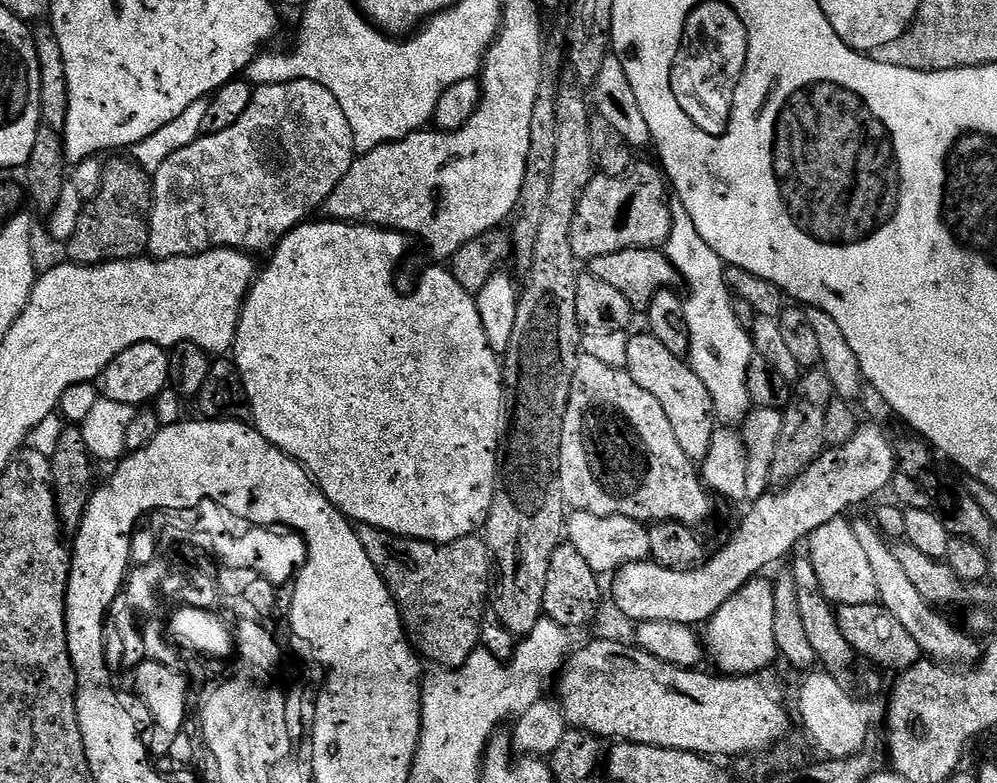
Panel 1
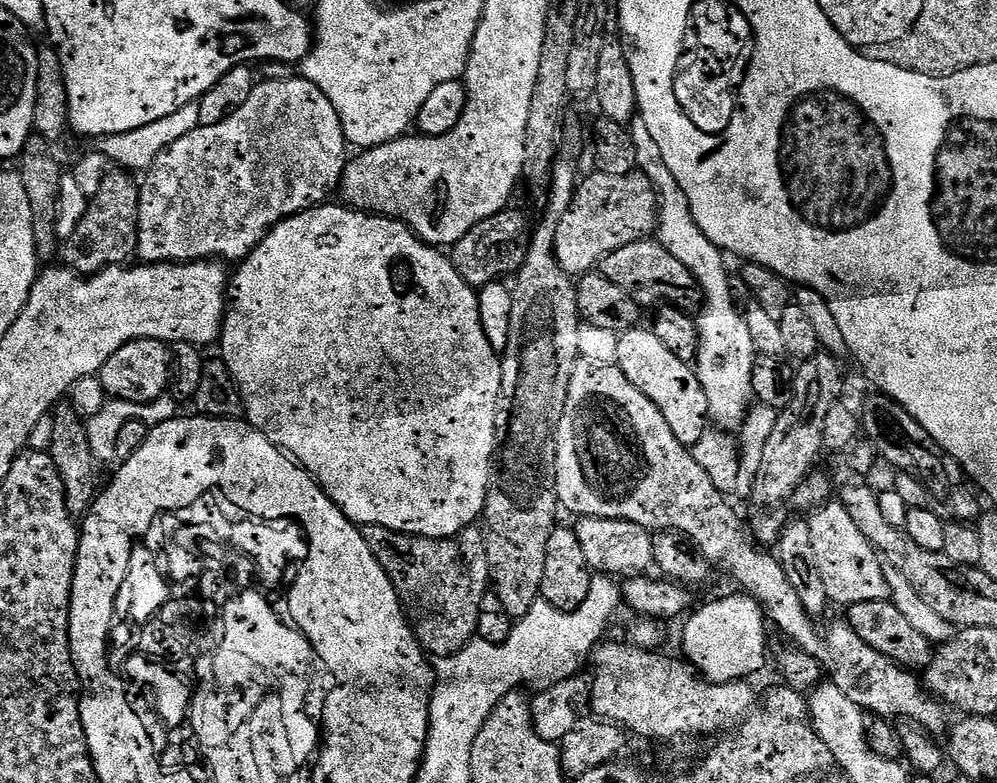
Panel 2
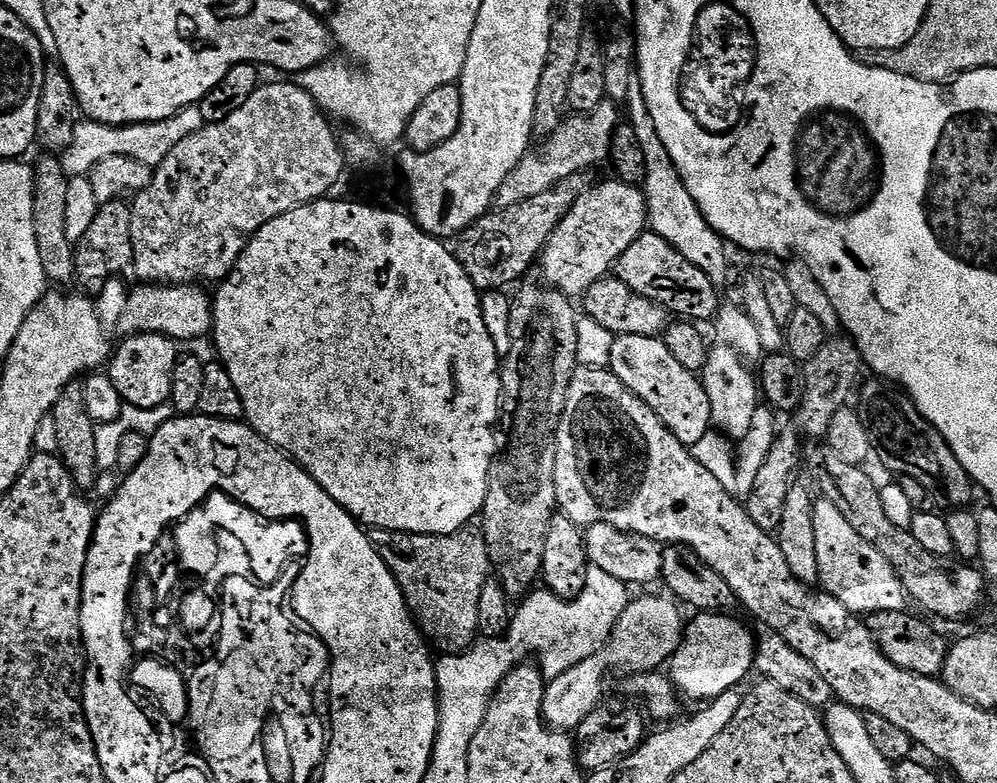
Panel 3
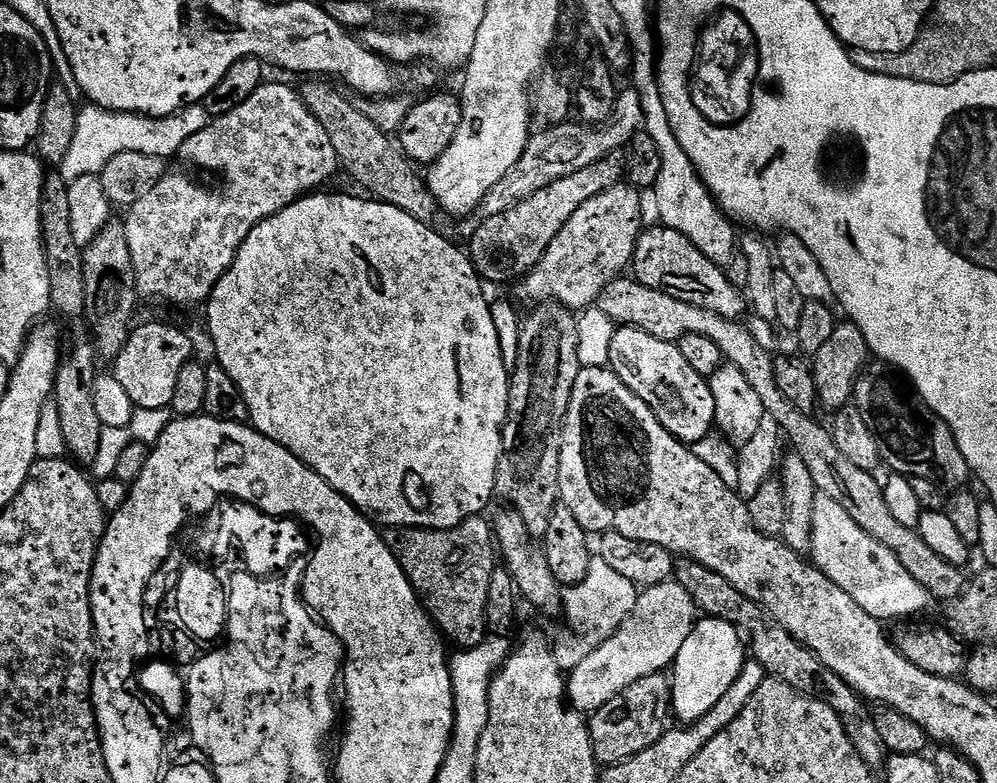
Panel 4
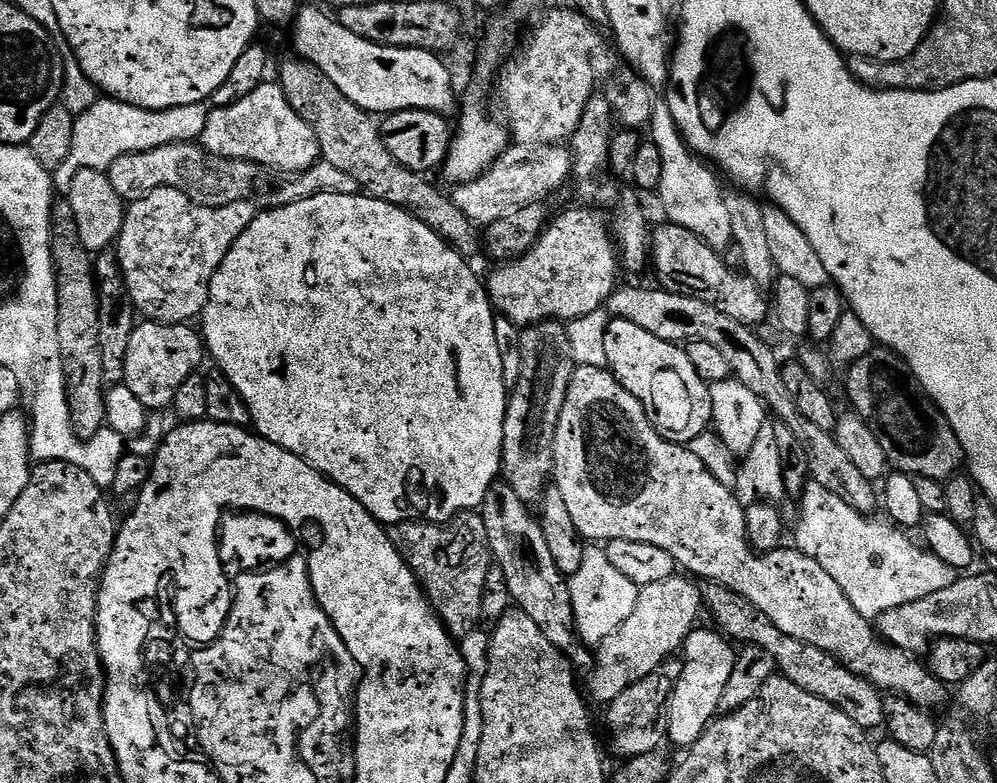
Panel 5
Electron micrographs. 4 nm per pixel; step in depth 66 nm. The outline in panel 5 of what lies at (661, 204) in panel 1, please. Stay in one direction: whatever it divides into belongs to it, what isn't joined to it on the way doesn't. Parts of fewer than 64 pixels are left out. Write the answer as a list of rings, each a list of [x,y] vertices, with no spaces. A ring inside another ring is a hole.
[[[579,206],[580,208],[572,208],[569,212],[564,212],[556,221],[554,219],[544,229],[537,243],[533,246],[529,252],[518,259],[509,263],[501,263],[496,268],[497,272],[492,277],[487,277],[486,287],[488,290],[488,299],[492,302],[492,307],[497,313],[502,314],[510,322],[514,322],[517,328],[523,330],[532,327],[533,324],[541,324],[544,320],[559,320],[561,322],[571,322],[582,318],[586,314],[594,314],[601,311],[607,305],[608,300],[611,298],[612,293],[616,291],[618,287],[618,281],[616,281],[616,264],[618,268],[618,245],[614,239],[613,233],[610,231],[610,224],[603,220],[599,216],[599,211],[593,210],[588,206]]]

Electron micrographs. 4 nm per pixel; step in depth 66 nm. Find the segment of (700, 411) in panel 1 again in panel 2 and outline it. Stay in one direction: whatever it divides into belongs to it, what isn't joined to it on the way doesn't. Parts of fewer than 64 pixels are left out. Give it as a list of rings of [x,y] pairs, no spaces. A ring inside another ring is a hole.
[[[637,326],[628,332],[619,333],[616,367],[662,410],[662,418],[670,422],[670,430],[674,430],[674,438],[685,446],[693,446],[699,442],[704,432],[710,427],[706,390],[702,390],[702,382],[697,378],[693,365],[682,362],[662,346],[662,341],[655,332],[644,326]]]

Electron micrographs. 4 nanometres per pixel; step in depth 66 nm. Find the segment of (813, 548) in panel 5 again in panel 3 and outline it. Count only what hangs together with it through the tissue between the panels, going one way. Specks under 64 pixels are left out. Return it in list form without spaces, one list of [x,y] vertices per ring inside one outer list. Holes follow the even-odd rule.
[[[822,506],[816,508],[816,517],[814,518],[814,542],[818,549],[818,570],[820,571],[820,584],[823,591],[829,592],[834,598],[838,598],[838,602],[842,602],[854,614],[871,614],[874,612],[902,612],[909,607],[910,597],[908,591],[904,589],[904,584],[898,578],[898,574],[890,566],[890,562],[886,562],[886,558],[874,546],[870,546],[870,542],[866,542],[866,538],[862,538],[858,534],[858,530],[854,530],[854,526],[850,526],[850,522],[846,522],[844,515],[839,510],[831,506]]]

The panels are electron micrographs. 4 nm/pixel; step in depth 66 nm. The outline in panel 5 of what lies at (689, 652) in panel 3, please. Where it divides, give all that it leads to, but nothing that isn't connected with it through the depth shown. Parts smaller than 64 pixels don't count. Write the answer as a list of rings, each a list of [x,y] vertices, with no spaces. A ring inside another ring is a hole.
[[[697,627],[684,639],[684,665],[680,668],[680,677],[675,677],[672,694],[668,698],[667,739],[673,740],[681,750],[687,750],[696,744],[708,725],[717,719],[722,690],[726,690],[726,682],[730,682],[730,674],[734,674],[737,649],[731,648],[733,645],[729,637],[709,628]]]

